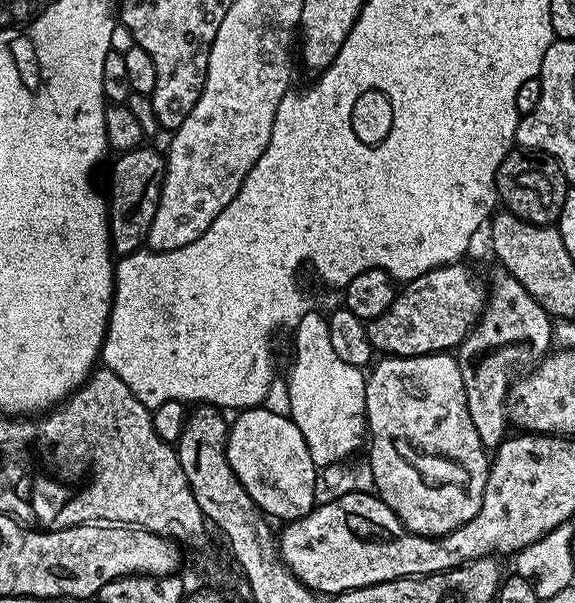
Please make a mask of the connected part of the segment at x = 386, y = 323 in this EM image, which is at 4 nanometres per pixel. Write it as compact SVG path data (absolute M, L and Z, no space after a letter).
M463 261L453 262L447 266L432 269L421 277L410 280L407 287L396 294L393 305L381 313L381 317L367 323L367 336L372 348L384 356L389 355L438 355L450 352L474 331L485 306L485 287L475 280L475 275Z

